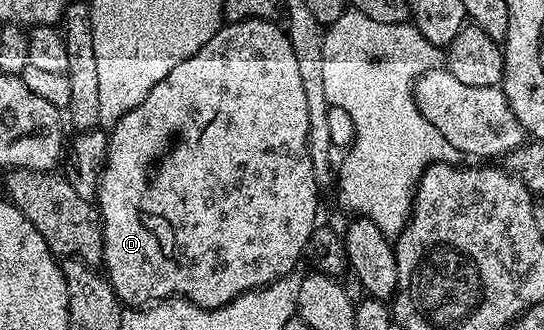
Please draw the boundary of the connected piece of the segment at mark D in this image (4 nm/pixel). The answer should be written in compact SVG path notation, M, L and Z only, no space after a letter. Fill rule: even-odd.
M261 19L238 21L232 25L224 24L216 31L215 37L209 39L209 43L205 43L205 47L201 47L201 51L197 51L197 55L177 63L177 67L173 67L173 71L169 71L169 75L165 75L165 79L161 79L161 83L157 83L157 87L153 87L153 91L149 91L149 95L145 95L145 103L141 103L136 109L126 113L115 125L115 128L110 130L107 138L107 165L104 167L99 180L99 195L97 198L97 208L103 226L103 260L101 265L105 270L107 280L111 282L113 291L118 295L124 306L146 307L154 305L157 301L166 301L169 297L184 297L186 301L192 301L193 304L199 305L202 309L220 309L222 305L228 305L233 299L237 299L241 293L248 293L250 289L262 289L265 285L272 285L274 281L284 280L288 276L286 273L293 272L295 264L302 257L305 257L308 252L311 236L315 234L317 228L315 216L319 213L321 186L318 179L315 178L313 163L309 159L309 147L307 146L307 140L309 139L309 107L305 104L305 91L301 88L297 55L293 55L291 40L285 36L284 30L280 26L278 29L275 24L274 20L262 21Z

